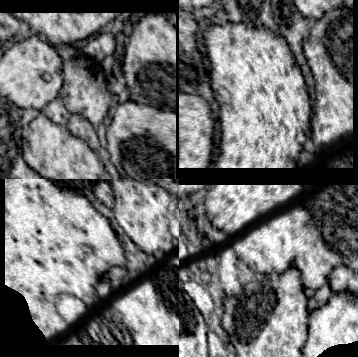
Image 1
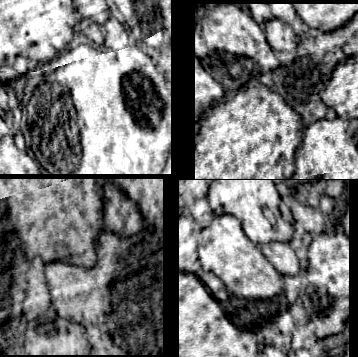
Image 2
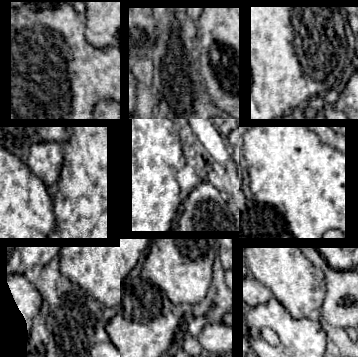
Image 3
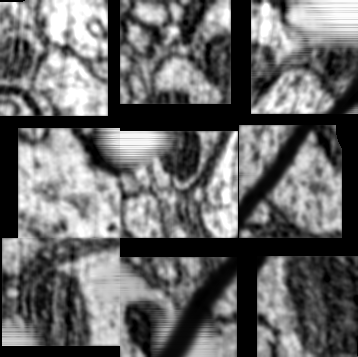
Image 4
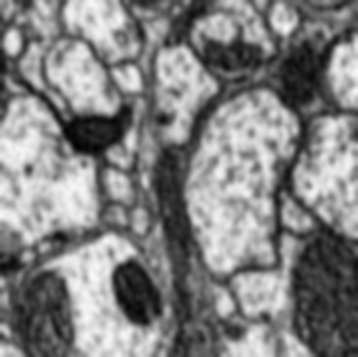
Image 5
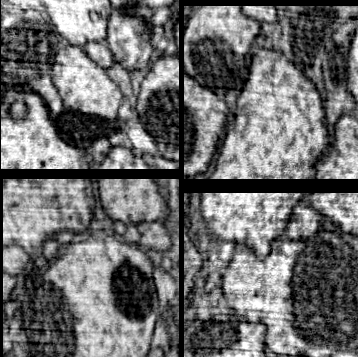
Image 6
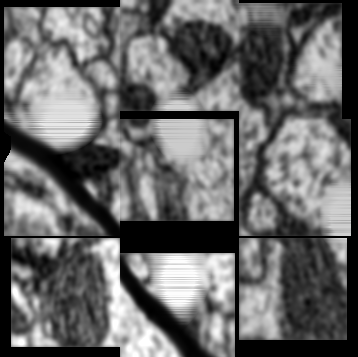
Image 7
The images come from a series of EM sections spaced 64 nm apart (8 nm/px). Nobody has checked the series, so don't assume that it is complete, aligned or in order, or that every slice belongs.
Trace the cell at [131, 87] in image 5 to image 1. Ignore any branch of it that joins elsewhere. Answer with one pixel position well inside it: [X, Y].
[56, 111]

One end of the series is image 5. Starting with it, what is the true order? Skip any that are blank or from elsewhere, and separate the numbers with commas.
5, 2, 7, 3, 4, 6, 1

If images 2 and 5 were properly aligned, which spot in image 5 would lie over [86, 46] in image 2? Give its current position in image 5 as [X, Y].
[113, 233]

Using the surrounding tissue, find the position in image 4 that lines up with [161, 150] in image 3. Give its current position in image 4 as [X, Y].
[218, 223]

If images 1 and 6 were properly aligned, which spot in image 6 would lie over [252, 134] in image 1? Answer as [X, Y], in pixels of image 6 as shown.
[254, 159]

